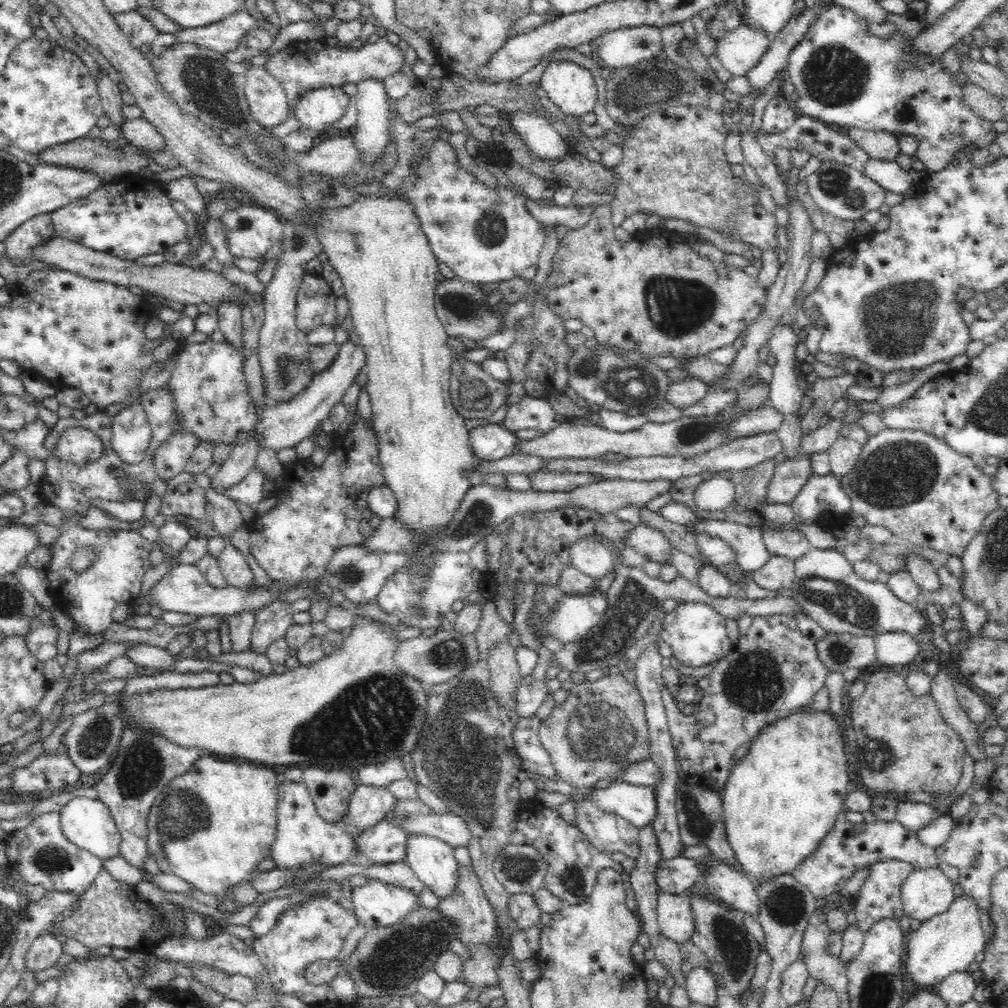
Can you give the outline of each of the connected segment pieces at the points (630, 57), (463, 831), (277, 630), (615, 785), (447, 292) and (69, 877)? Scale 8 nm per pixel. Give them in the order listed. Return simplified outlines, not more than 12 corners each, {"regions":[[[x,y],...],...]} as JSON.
{"regions":[[[660,28],[604,32],[590,46],[604,66],[619,69],[662,50]],[[454,809],[413,816],[407,834],[436,836],[452,848],[467,848],[470,826]],[[280,600],[255,615],[249,651],[265,654],[295,624]],[[612,780],[587,799],[633,826],[652,824],[652,787]],[[456,276],[435,288],[449,337],[502,333],[503,295]],[[60,812],[9,834],[25,883],[81,896],[103,869],[64,837]]]}

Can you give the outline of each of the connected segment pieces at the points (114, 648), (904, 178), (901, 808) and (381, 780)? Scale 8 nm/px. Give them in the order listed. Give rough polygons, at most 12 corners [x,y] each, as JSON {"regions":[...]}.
{"regions":[[[104,639],[76,656],[73,676],[124,656],[138,642]],[[869,158],[863,173],[885,192],[914,187],[909,170],[896,161]],[[900,799],[897,822],[918,832],[946,815],[932,805]],[[400,757],[354,771],[357,784],[386,787],[406,778]]]}

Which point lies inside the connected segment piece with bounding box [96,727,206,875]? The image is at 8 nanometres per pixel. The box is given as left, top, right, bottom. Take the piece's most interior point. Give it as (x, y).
(145, 763)

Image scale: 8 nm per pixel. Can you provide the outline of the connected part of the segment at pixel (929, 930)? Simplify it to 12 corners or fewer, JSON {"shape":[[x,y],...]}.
{"shape":[[955,896],[912,931],[906,972],[936,989],[988,941],[978,902]]}

